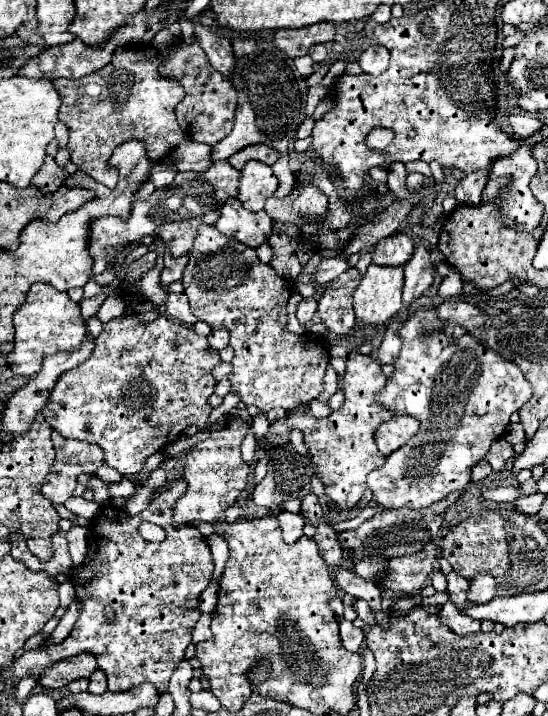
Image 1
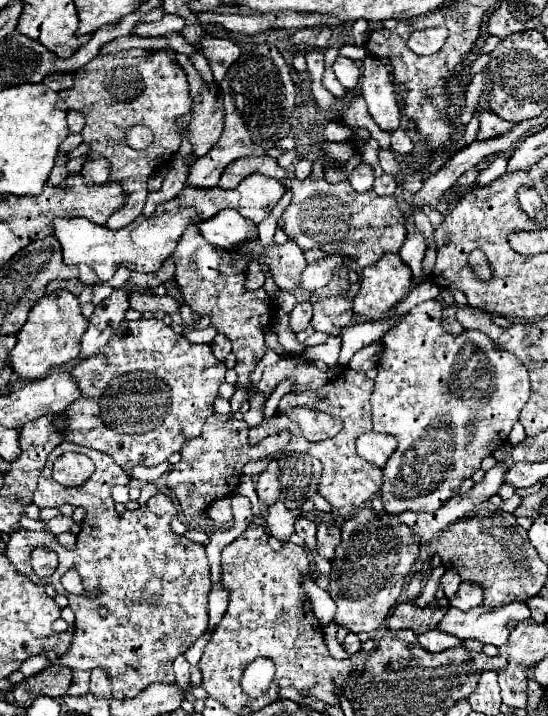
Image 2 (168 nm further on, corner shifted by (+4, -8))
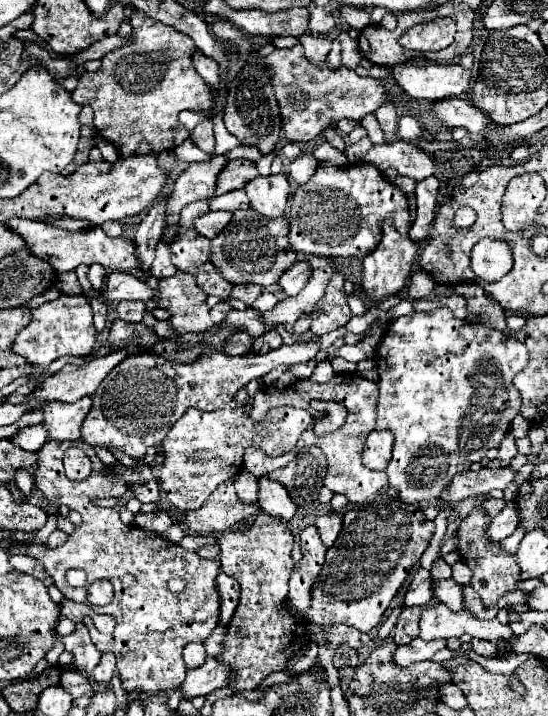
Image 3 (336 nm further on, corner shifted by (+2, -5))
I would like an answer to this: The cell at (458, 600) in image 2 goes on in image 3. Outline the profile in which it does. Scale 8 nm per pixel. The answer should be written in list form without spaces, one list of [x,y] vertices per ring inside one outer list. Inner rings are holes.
[[[444,579],[444,581],[432,581],[432,591],[434,597],[448,605],[452,611],[462,609],[462,587],[454,579]]]

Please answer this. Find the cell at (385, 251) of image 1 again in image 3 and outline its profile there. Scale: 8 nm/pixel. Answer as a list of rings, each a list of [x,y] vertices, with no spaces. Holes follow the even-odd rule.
[[[320,163],[306,185],[296,187],[290,199],[290,245],[296,253],[362,259],[380,241],[382,221],[392,219],[400,235],[410,231],[408,199],[380,169],[370,163],[346,167]]]

